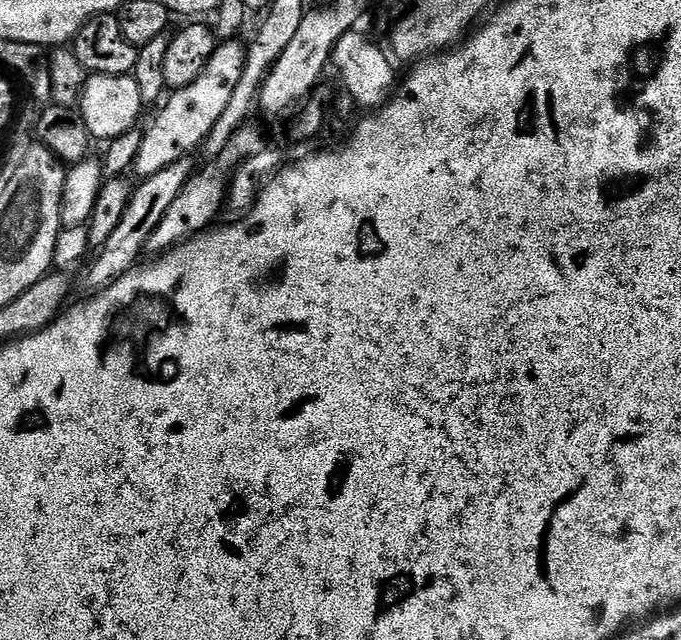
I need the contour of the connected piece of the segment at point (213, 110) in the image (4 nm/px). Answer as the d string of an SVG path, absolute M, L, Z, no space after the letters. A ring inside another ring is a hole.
M239 39L217 43L214 54L210 54L210 60L206 62L206 66L202 66L198 78L194 78L190 86L175 89L171 93L172 97L169 95L159 105L160 113L153 118L152 125L143 129L142 146L138 146L138 156L134 165L137 177L158 174L158 170L166 170L166 166L191 157L191 152L196 152L201 147L217 125L218 118L225 113L226 106L229 105L230 98L242 79L243 67L247 62L247 47L240 43Z

